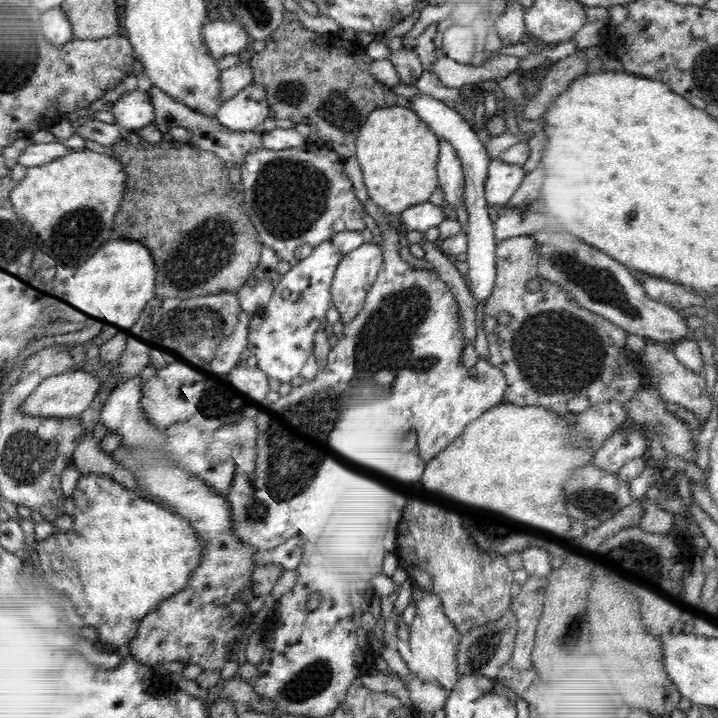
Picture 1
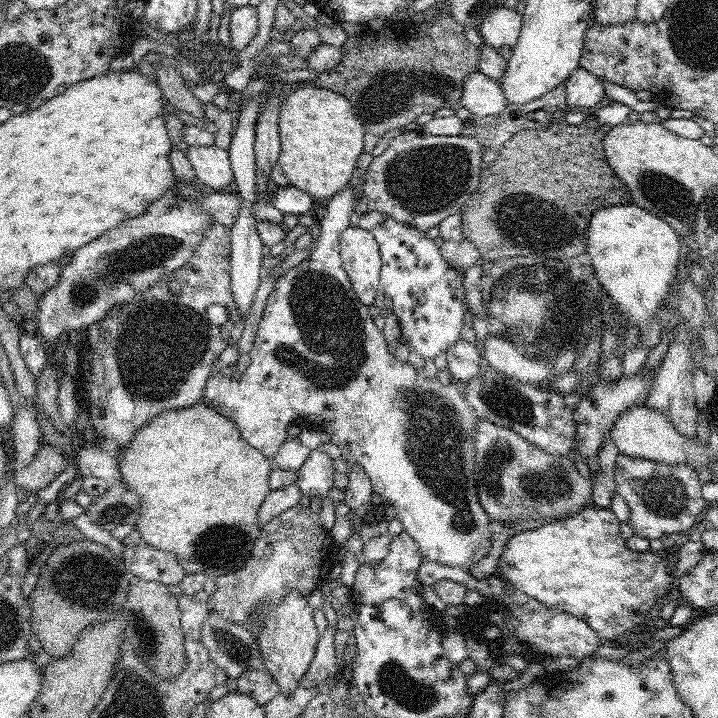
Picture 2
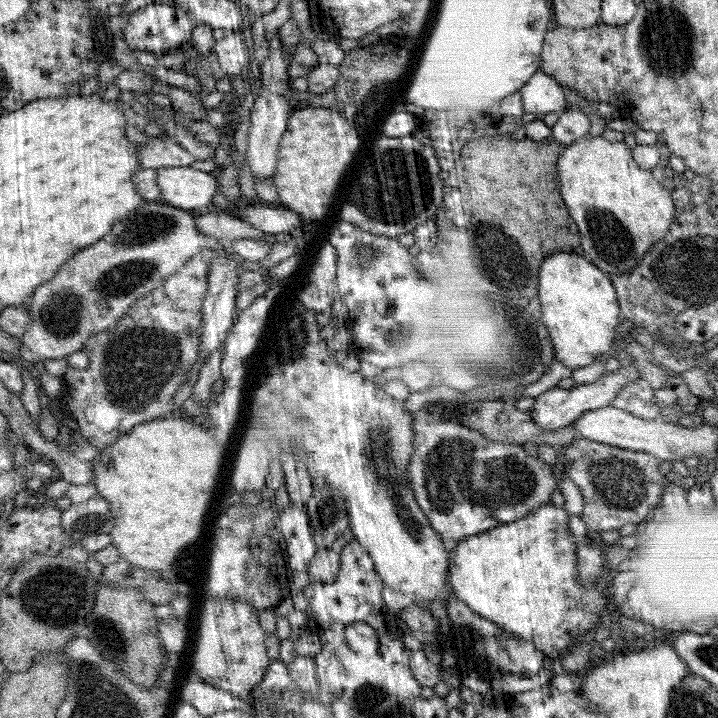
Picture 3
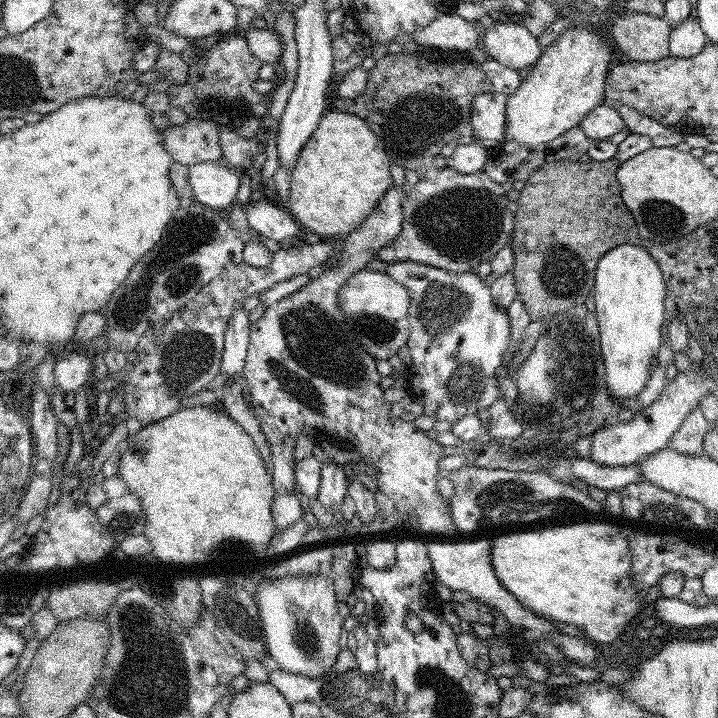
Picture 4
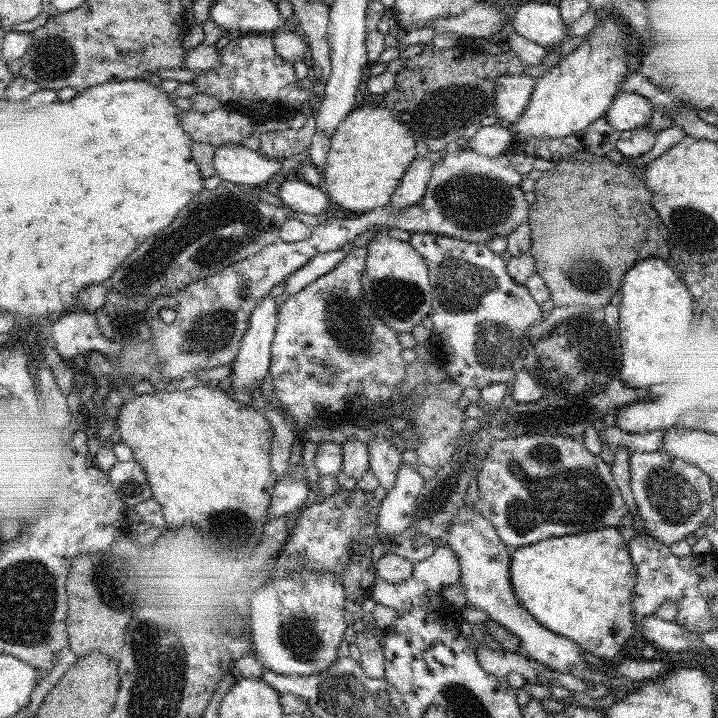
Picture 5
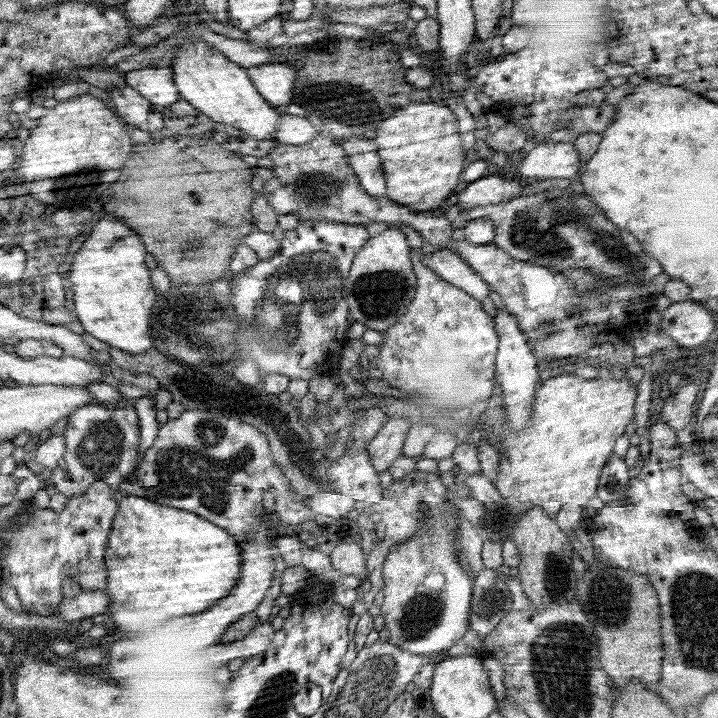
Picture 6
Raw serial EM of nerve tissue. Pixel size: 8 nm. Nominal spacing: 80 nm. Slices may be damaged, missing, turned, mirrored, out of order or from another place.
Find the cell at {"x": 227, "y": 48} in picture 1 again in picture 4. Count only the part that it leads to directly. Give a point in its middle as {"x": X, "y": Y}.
{"x": 510, "y": 44}

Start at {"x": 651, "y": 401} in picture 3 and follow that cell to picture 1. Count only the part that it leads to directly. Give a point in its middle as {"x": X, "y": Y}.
{"x": 25, "y": 458}

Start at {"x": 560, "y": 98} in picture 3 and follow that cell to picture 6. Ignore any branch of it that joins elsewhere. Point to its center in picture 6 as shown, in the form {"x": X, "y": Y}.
{"x": 156, "y": 84}

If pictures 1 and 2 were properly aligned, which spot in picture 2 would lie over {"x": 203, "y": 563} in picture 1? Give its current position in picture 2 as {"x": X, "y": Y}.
{"x": 511, "y": 572}

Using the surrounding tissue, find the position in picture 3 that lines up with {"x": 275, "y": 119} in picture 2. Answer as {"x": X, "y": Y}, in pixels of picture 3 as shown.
{"x": 273, "y": 143}

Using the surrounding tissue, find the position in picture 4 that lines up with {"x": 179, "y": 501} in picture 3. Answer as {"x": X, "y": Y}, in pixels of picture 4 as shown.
{"x": 216, "y": 496}

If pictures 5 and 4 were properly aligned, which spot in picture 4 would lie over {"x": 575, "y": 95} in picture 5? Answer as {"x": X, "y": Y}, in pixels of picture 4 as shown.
{"x": 543, "y": 111}

